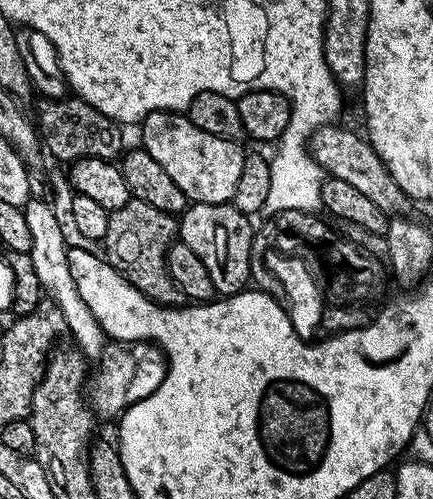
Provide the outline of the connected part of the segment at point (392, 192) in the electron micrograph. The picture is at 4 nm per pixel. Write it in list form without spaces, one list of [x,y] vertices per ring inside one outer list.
[[[334,122],[315,130],[309,140],[309,153],[313,155],[315,162],[319,162],[322,170],[332,179],[355,186],[355,190],[361,191],[374,206],[379,206],[379,210],[383,210],[386,216],[399,218],[412,213],[409,211],[415,208],[414,201],[403,190],[399,190],[395,178],[391,178],[387,166],[368,139],[360,131],[352,132],[351,129],[340,128],[339,125],[340,123]]]

